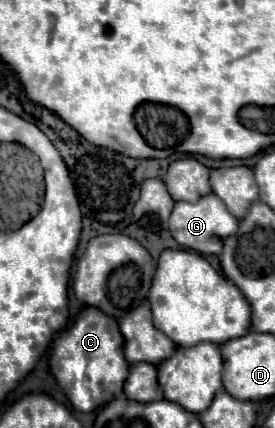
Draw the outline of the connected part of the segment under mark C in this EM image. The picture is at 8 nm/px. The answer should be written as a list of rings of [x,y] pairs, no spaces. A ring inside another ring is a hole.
[[[84,308],[72,328],[62,332],[52,346],[50,370],[70,404],[80,412],[92,412],[122,392],[128,376],[128,362],[122,352],[122,334],[118,322],[100,308]],[[88,370],[88,372],[86,372]]]

